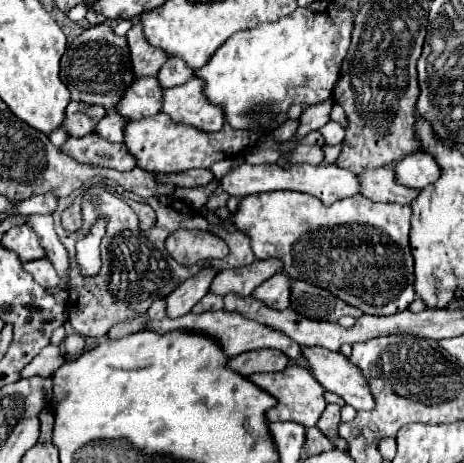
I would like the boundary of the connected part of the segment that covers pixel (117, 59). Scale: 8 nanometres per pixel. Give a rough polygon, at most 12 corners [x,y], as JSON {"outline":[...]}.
{"outline":[[83,30],[61,58],[71,100],[107,110],[135,80],[127,36]]}

